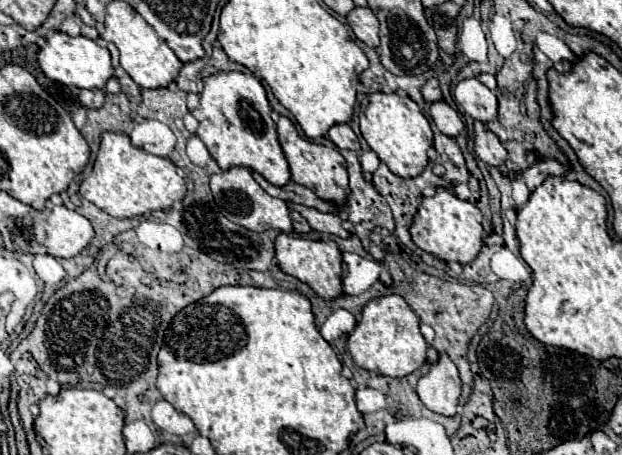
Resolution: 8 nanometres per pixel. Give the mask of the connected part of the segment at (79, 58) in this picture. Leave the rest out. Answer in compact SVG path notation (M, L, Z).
M52 32L46 38L44 46L38 48L36 58L38 58L38 64L40 64L42 72L50 80L66 84L66 86L88 88L88 90L104 88L108 78L114 76L114 70L110 66L110 52L108 52L108 48L98 46L94 40L90 40L90 38L82 36L82 34L72 38L72 36L64 34L64 32Z

